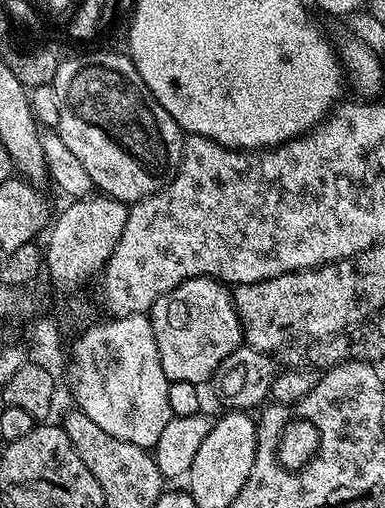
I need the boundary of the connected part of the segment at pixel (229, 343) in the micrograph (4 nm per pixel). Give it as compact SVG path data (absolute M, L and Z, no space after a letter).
M189 279L176 285L176 289L164 293L164 297L160 297L150 306L148 318L152 325L152 333L156 337L160 365L171 383L188 381L202 385L205 384L205 379L206 382L213 380L220 361L224 361L228 353L232 353L244 343L242 322L236 313L234 296L231 288L221 279Z

